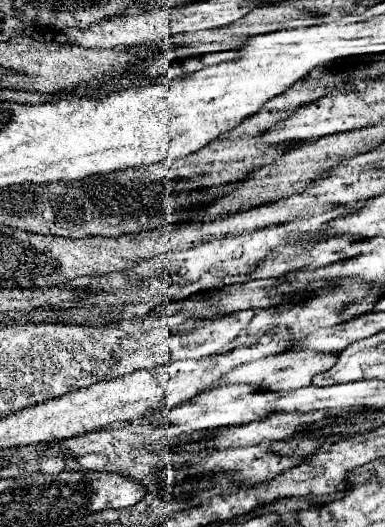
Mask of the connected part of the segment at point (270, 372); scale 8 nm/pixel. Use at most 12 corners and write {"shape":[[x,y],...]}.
{"shape":[[283,352],[227,372],[215,386],[263,392],[309,386],[335,352]]}

